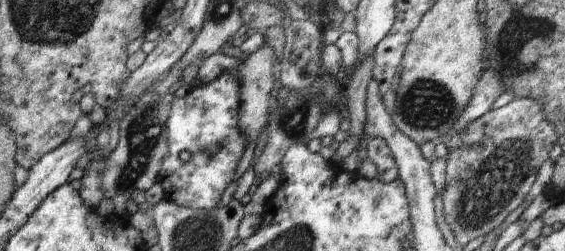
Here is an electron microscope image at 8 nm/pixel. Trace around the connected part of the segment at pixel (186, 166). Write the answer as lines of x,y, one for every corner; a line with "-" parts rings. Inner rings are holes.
239,69
225,70
219,77
209,83
189,88
185,97
174,97
169,117
166,121
169,154
163,158
161,171
158,175
158,182
163,187
165,198
175,202
177,205
194,210
210,210
217,205
225,188
233,181
233,174
248,144
239,127
239,110
-
210,145
217,145
217,151
212,155
205,154
-
181,151
189,151
191,158
188,161
182,161
179,158

